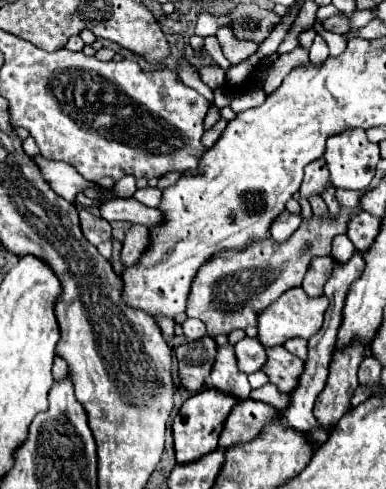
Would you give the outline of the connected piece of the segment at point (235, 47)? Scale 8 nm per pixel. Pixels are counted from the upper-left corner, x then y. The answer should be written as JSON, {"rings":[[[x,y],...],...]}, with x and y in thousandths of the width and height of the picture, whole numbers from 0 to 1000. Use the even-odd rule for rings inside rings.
{"rings":[[[588,53],[567,57],[557,74],[562,74],[567,90],[573,90],[573,102],[578,102],[583,119],[588,119],[598,131],[630,127],[630,123],[635,123],[645,110],[655,110],[655,102],[666,98],[655,86],[619,86],[619,82],[609,82],[604,70],[598,70],[598,61],[588,61]]]}

